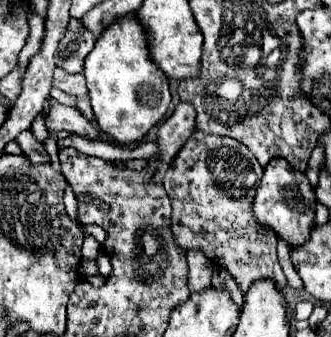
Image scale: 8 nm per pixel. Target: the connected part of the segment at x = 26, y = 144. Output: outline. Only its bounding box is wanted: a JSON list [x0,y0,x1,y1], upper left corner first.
[16,130,50,164]

